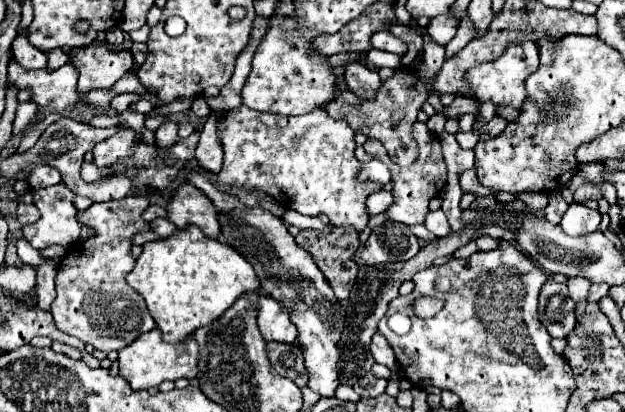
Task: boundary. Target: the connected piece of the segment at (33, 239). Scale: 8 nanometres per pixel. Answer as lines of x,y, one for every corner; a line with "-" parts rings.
62,183
36,189
34,203
40,211
40,219
22,229
24,239
38,251
48,245
72,245
80,239
80,223
76,221
76,207
72,203
74,193

